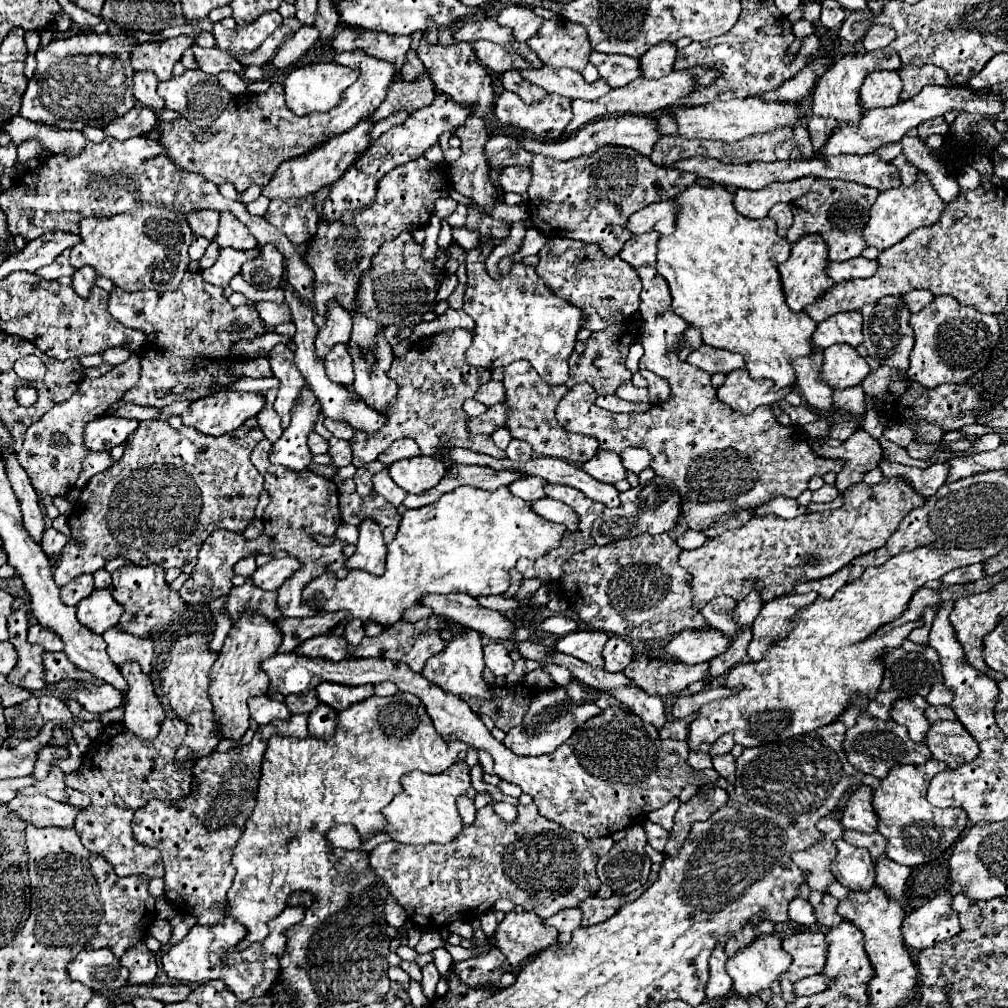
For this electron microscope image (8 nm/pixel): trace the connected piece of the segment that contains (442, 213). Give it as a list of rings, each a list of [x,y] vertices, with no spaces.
[[[443,196],[443,198],[439,198],[439,200],[435,202],[435,214],[437,214],[439,218],[447,218],[449,214],[455,212],[455,208],[457,208],[457,202],[455,202],[451,196]]]

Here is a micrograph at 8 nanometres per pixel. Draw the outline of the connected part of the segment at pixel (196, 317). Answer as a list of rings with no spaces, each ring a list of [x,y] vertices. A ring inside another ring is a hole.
[[[187,272],[181,286],[173,292],[125,292],[121,288],[115,288],[109,298],[109,312],[127,328],[145,330],[149,336],[147,342],[155,346],[155,349],[147,349],[142,353],[141,380],[137,388],[131,388],[123,398],[141,406],[165,408],[175,400],[197,400],[201,396],[209,396],[209,384],[213,378],[223,380],[223,386],[227,386],[235,380],[229,378],[229,368],[235,362],[250,359],[231,356],[229,346],[235,340],[253,338],[267,332],[265,324],[259,318],[259,312],[253,306],[231,306],[223,296],[223,288],[205,284],[199,272]],[[233,322],[241,322],[243,328],[239,332],[233,332]],[[177,384],[185,388],[179,388],[179,392],[173,390],[173,386]],[[157,390],[165,390],[165,396],[157,398]]]

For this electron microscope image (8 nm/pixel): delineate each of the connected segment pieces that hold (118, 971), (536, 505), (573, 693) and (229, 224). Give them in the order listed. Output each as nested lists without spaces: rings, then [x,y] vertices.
[[[85,950],[69,962],[69,976],[95,992],[109,992],[127,986],[129,970],[109,950]]]
[[[541,498],[537,502],[529,502],[529,506],[535,514],[543,516],[549,522],[559,522],[559,524],[567,526],[567,530],[571,530],[571,532],[577,528],[577,522],[579,522],[577,514],[567,504],[561,504],[551,498]]]
[[[573,682],[573,684],[569,684],[569,686],[565,686],[567,690],[569,690],[569,696],[575,700],[575,702],[581,702],[581,700],[595,700],[595,696],[593,694],[585,694],[583,692],[583,684],[581,682]]]
[[[221,212],[221,224],[219,224],[219,232],[215,242],[221,248],[233,246],[237,250],[249,250],[249,248],[257,248],[257,240],[255,236],[249,232],[249,228],[231,212]]]

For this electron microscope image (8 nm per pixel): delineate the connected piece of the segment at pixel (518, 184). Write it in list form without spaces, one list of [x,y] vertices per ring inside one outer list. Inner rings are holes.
[[[519,166],[503,168],[501,174],[499,174],[499,184],[501,184],[503,192],[525,194],[529,180],[531,180],[531,172],[527,168],[519,168]]]

